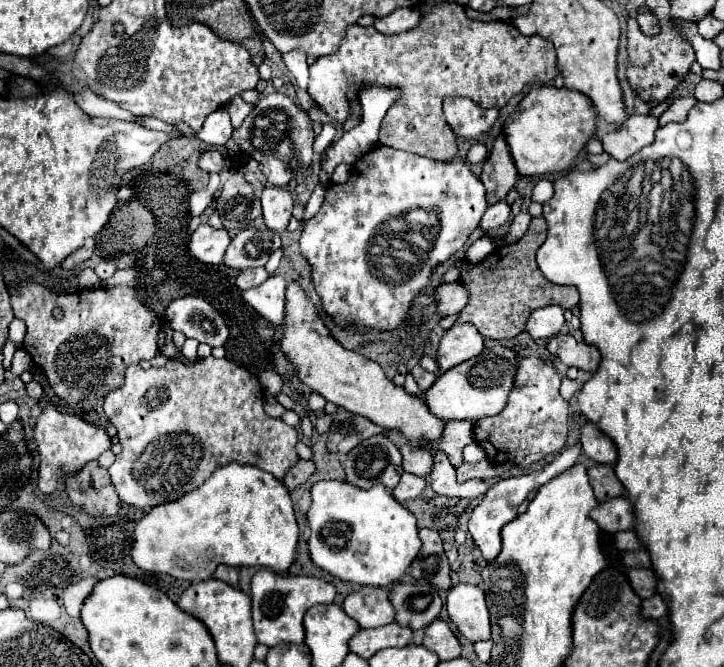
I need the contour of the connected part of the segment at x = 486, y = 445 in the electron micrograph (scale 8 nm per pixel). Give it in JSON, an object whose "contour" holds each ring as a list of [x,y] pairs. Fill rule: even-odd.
{"contour":[[[535,357],[519,361],[507,407],[499,415],[483,417],[475,423],[475,439],[487,451],[491,463],[515,461],[519,467],[529,467],[545,455],[563,449],[567,439],[569,405],[559,395],[559,385],[561,377],[555,367]]]}

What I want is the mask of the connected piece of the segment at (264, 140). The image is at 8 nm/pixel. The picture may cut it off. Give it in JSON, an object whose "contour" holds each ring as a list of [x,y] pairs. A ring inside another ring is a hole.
{"contour":[[[271,93],[257,101],[255,109],[245,117],[243,125],[233,131],[231,139],[241,147],[241,151],[261,163],[261,173],[265,175],[267,183],[275,187],[287,185],[291,179],[295,179],[297,171],[307,169],[313,161],[311,145],[315,133],[311,129],[311,119],[307,111],[299,109],[283,93]]]}

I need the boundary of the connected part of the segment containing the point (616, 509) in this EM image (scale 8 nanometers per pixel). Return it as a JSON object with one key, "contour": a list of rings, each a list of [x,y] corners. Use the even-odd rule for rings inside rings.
{"contour":[[[617,497],[605,503],[599,503],[599,507],[591,513],[591,519],[607,533],[619,533],[635,529],[635,509],[633,503],[627,497]]]}

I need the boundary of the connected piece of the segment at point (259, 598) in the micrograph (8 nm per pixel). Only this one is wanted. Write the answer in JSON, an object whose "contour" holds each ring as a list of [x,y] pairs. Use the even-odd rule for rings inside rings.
{"contour":[[[261,569],[251,579],[251,601],[253,601],[253,621],[255,621],[255,635],[257,641],[273,647],[279,643],[303,643],[305,641],[305,627],[303,615],[309,607],[317,603],[333,603],[335,587],[327,581],[315,577],[283,577],[275,575],[269,569]]]}

